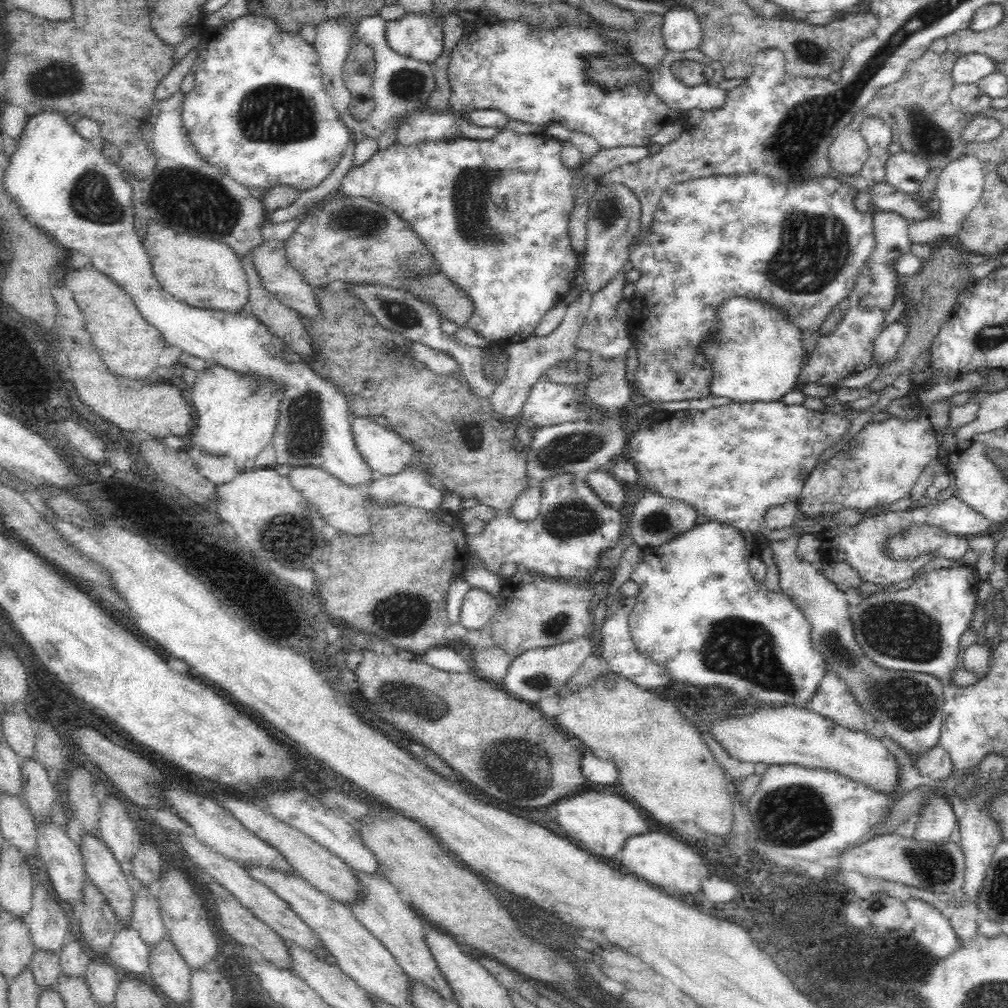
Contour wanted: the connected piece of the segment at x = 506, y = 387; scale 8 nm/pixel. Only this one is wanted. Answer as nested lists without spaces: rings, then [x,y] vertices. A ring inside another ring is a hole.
[[[580,284],[580,286],[572,286],[578,290],[578,296],[570,302],[568,306],[568,312],[566,312],[566,318],[562,322],[562,326],[546,336],[546,338],[528,338],[526,342],[514,342],[514,344],[506,344],[504,350],[510,354],[510,364],[508,364],[508,372],[506,376],[500,380],[498,388],[494,390],[494,394],[490,396],[492,398],[492,406],[500,412],[500,416],[504,418],[512,418],[512,416],[520,416],[522,410],[524,410],[524,404],[528,402],[530,394],[532,394],[532,388],[542,380],[542,374],[556,362],[560,360],[568,360],[572,358],[572,344],[574,344],[574,338],[576,338],[576,332],[588,312],[588,306],[590,306],[590,300],[592,300],[592,290],[588,288],[588,284]]]

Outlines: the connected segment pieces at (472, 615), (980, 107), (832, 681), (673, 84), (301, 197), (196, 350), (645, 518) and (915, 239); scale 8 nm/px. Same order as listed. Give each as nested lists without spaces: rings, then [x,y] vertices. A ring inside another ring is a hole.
[[[472,588],[462,600],[462,626],[466,630],[484,630],[496,612],[496,600],[486,592]]]
[[[962,82],[954,84],[950,92],[950,100],[954,110],[974,116],[974,114],[984,114],[992,106],[992,96],[986,94],[978,82]]]
[[[828,672],[828,676],[820,682],[820,688],[814,700],[810,702],[810,710],[848,728],[866,730],[868,734],[876,724],[870,716],[864,714],[864,710],[854,702],[850,692],[846,690],[844,682],[840,682],[838,676],[834,676],[832,672]]]
[[[666,48],[664,50],[664,56],[662,60],[656,64],[656,68],[652,70],[652,92],[658,94],[660,102],[666,104],[668,108],[676,110],[676,112],[684,112],[684,114],[690,114],[692,110],[700,108],[704,112],[710,112],[710,110],[716,110],[716,108],[722,108],[728,100],[728,90],[722,88],[722,80],[726,80],[726,68],[720,60],[714,60],[710,58],[708,54],[704,54],[702,50],[698,48],[684,48],[684,50],[672,50],[672,48]],[[680,58],[690,58],[690,60],[696,60],[696,62],[702,62],[702,64],[710,64],[714,68],[714,76],[706,82],[706,84],[694,84],[694,86],[688,86],[684,84],[676,74],[674,74],[674,62],[680,60]]]
[[[352,134],[352,140],[340,160],[340,164],[336,166],[336,172],[332,172],[332,176],[328,176],[328,180],[324,180],[324,184],[316,186],[314,190],[310,192],[298,192],[298,198],[282,208],[282,210],[276,210],[274,214],[268,216],[268,224],[280,224],[280,222],[290,222],[290,220],[296,220],[298,216],[306,214],[308,208],[312,208],[314,204],[318,204],[326,192],[330,192],[332,188],[340,186],[342,184],[342,178],[348,174],[348,170],[354,166],[354,152],[356,152],[356,144],[358,144],[358,136]]]
[[[44,112],[34,116],[18,138],[18,148],[4,170],[2,184],[10,202],[18,206],[20,216],[44,228],[60,244],[72,252],[78,250],[90,256],[94,270],[118,284],[134,300],[144,320],[158,326],[170,346],[240,372],[282,376],[288,390],[282,400],[278,426],[270,438],[278,466],[320,468],[352,488],[378,480],[376,470],[360,452],[352,432],[348,396],[304,362],[284,364],[276,360],[274,350],[284,344],[254,318],[250,306],[240,314],[202,310],[174,300],[174,296],[164,290],[156,278],[152,258],[136,232],[134,190],[124,180],[118,164],[106,160],[102,148],[102,140],[80,138],[72,130],[72,124],[60,114]]]
[[[646,492],[638,504],[634,506],[632,512],[632,536],[634,536],[634,544],[638,544],[644,550],[650,548],[660,548],[680,536],[684,536],[686,532],[692,532],[698,526],[698,510],[692,504],[686,504],[682,500],[676,498],[664,498],[664,496],[656,496],[654,492]]]
[[[960,156],[958,160],[952,160],[952,164],[948,164],[946,168],[942,168],[942,174],[938,176],[938,186],[936,186],[936,196],[938,202],[942,206],[938,218],[926,220],[926,224],[918,226],[918,224],[908,224],[908,238],[912,244],[928,244],[934,250],[948,238],[952,238],[954,234],[958,234],[958,226],[962,224],[962,220],[966,220],[972,212],[972,208],[978,204],[978,200],[982,198],[982,194],[988,190],[988,182],[984,180],[984,172],[982,172],[982,164],[976,156]]]

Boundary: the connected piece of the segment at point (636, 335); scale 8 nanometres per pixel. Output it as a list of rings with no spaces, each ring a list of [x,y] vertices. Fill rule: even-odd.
[[[748,172],[748,174],[734,174],[734,176],[706,176],[706,178],[698,178],[698,180],[686,180],[686,182],[682,182],[682,184],[672,184],[672,186],[662,194],[662,200],[660,200],[660,204],[658,204],[658,208],[656,208],[656,212],[654,212],[654,218],[650,218],[646,230],[642,230],[642,236],[638,238],[638,242],[636,242],[636,246],[634,246],[632,254],[630,254],[630,262],[634,264],[632,268],[640,272],[640,278],[634,282],[634,296],[630,298],[630,302],[632,302],[632,322],[628,322],[630,336],[632,336],[632,340],[634,340],[634,348],[636,348],[636,360],[638,360],[634,378],[636,378],[636,386],[640,388],[640,392],[642,392],[644,396],[648,396],[650,400],[658,400],[658,402],[668,402],[668,400],[688,400],[688,404],[690,404],[694,398],[708,398],[708,396],[712,394],[712,378],[716,376],[716,374],[714,374],[716,368],[714,368],[714,364],[710,364],[710,360],[714,360],[714,358],[708,356],[708,346],[714,346],[714,344],[722,342],[722,336],[724,336],[724,334],[720,334],[720,330],[718,330],[718,326],[722,326],[722,324],[720,324],[720,318],[718,318],[718,314],[720,314],[718,310],[722,310],[722,306],[728,304],[726,300],[732,300],[732,298],[736,298],[736,296],[738,296],[738,298],[746,298],[748,302],[754,302],[754,304],[762,304],[762,306],[772,308],[774,312],[778,312],[778,314],[784,318],[786,324],[790,324],[790,328],[798,328],[800,334],[804,334],[804,332],[818,332],[818,330],[824,326],[824,322],[826,322],[828,314],[832,312],[832,308],[834,308],[840,300],[844,300],[846,296],[850,296],[850,292],[852,292],[852,288],[854,288],[854,284],[856,284],[858,272],[860,272],[860,268],[862,268],[866,256],[868,256],[870,250],[872,250],[874,218],[872,218],[870,214],[862,214],[862,212],[856,208],[858,194],[860,194],[860,190],[856,190],[856,188],[852,188],[852,186],[848,186],[848,184],[844,184],[844,182],[840,182],[840,180],[836,180],[834,176],[812,176],[812,178],[804,178],[804,180],[796,180],[796,178],[794,178],[792,182],[780,182],[778,178],[772,178],[772,176],[768,176],[768,174]]]

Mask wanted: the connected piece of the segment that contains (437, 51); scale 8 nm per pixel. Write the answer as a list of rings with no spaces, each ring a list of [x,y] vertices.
[[[432,6],[428,10],[406,10],[402,18],[388,22],[388,42],[396,52],[434,66],[434,60],[444,52],[444,24],[446,14],[436,12]]]

